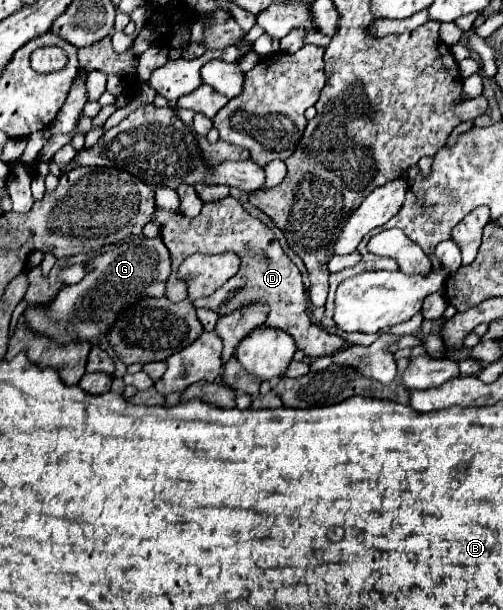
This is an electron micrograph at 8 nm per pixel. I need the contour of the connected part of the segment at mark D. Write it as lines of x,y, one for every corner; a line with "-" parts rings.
226,196
216,202
206,202
202,206
202,212
196,218
188,218
180,212
156,208
156,212
152,214
152,222
160,224
160,236
172,256
172,274
166,284
166,296
172,302
182,302
188,298
188,284
176,276
184,258
192,256
194,252
208,252
208,254
236,252
240,256
238,274
232,276
212,296
194,300
192,302
194,308
206,308
206,310
212,310
224,316
240,308
246,308
250,304
262,302
264,306
270,306
264,326
288,332
294,338
296,348
302,350
310,358
334,354
346,344
340,336
328,334
318,324
310,322
306,314
306,288
302,284
302,276
298,268
284,254
274,232
264,222
260,222
256,216
248,214
236,198

